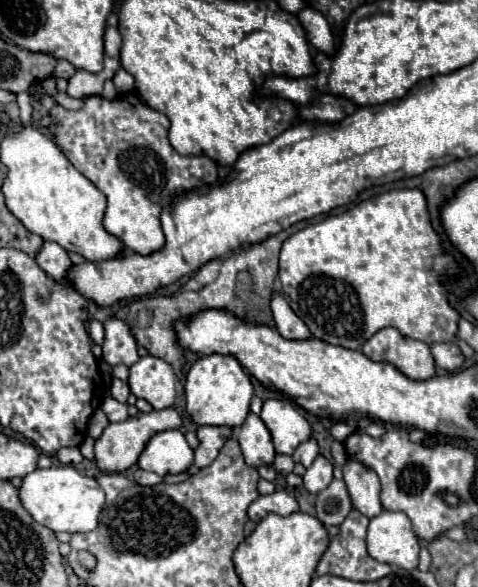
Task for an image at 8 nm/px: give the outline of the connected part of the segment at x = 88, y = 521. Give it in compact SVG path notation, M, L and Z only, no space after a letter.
M60 465L50 469L36 469L24 477L20 487L20 499L26 511L40 525L52 531L68 533L88 533L98 527L98 515L106 503L106 495L96 479L78 473L72 465Z

